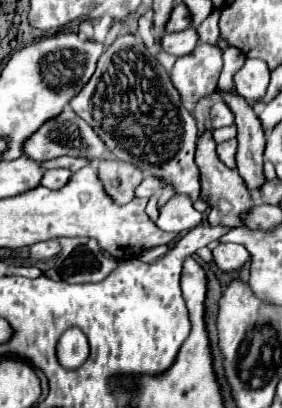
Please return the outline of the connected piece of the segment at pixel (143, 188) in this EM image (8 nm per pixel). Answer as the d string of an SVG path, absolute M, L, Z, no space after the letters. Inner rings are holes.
M147 176L139 186L137 186L137 190L135 190L135 194L141 198L151 198L153 194L157 194L159 190L163 188L163 180L161 178L157 178L157 176Z

